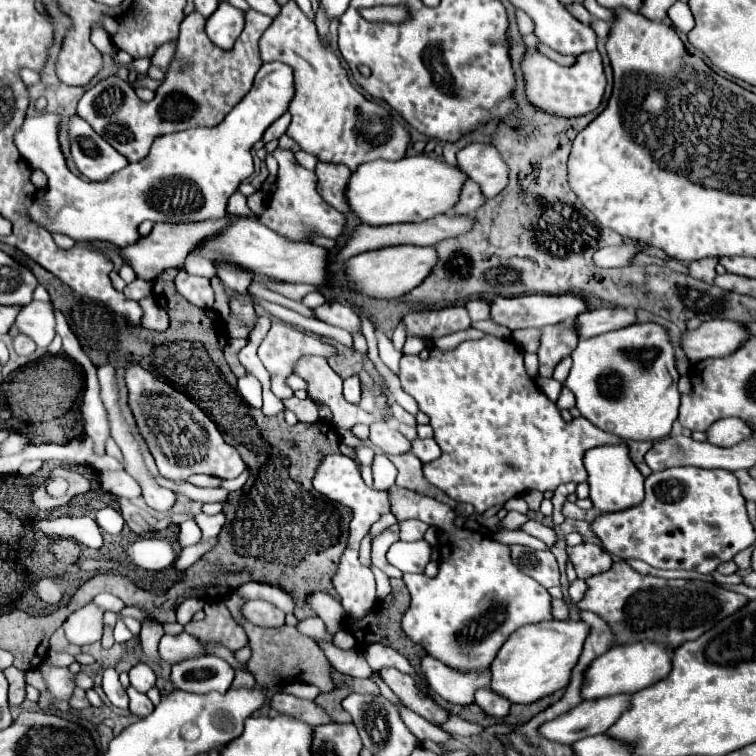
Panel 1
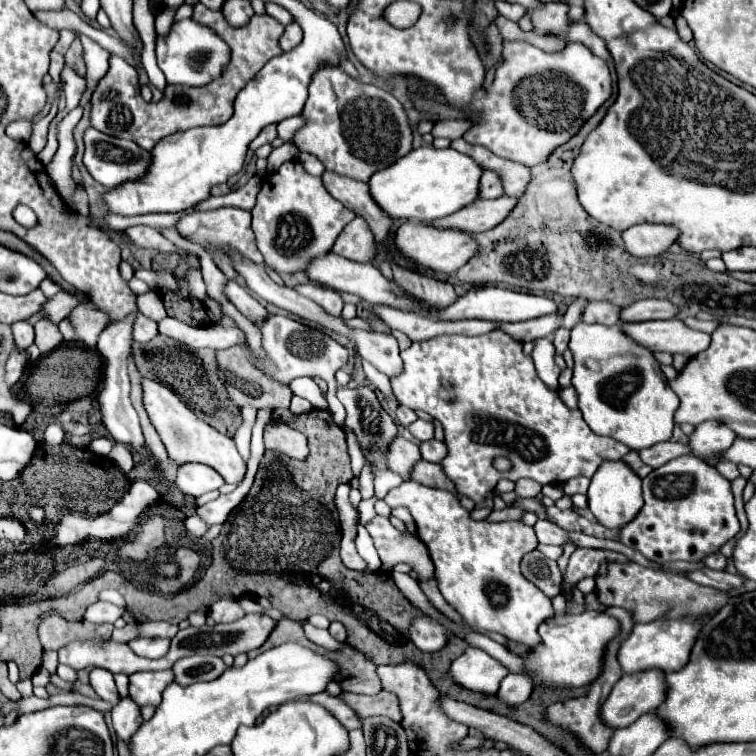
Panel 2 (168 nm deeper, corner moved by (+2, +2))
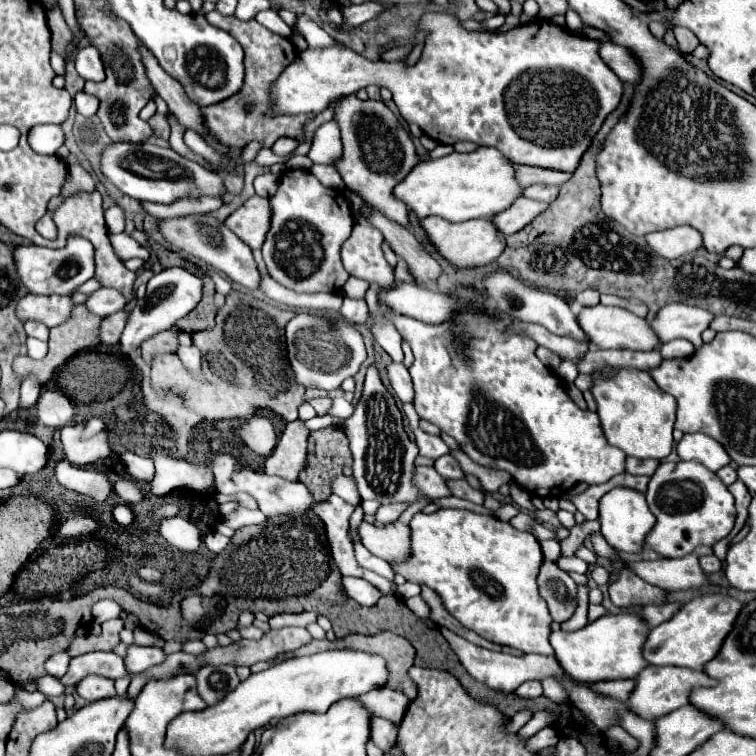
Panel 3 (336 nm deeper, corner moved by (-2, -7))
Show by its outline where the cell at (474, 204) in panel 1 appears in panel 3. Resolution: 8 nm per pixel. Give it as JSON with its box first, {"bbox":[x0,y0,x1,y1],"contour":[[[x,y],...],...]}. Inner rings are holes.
{"bbox":[516,166,572,186],"contour":[[[516,166],[516,178],[522,186],[530,184],[554,184],[562,186],[568,182],[572,174],[560,172],[560,170],[548,170],[548,168],[538,168],[538,166]]]}

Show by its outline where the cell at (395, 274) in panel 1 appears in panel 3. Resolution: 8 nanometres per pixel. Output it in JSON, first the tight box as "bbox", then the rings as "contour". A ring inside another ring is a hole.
{"bbox":[422,218,506,268],"contour":[[[424,218],[422,228],[428,232],[432,244],[438,248],[438,252],[454,266],[458,268],[470,268],[470,266],[484,266],[494,262],[506,246],[506,236],[500,234],[496,224],[488,218],[468,220],[468,222],[448,222],[446,218]]]}

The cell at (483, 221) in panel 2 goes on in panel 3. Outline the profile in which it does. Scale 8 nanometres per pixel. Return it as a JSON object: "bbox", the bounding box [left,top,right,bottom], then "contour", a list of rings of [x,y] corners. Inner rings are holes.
{"bbox":[492,196,548,236],"contour":[[[522,196],[508,210],[496,214],[492,220],[500,228],[500,232],[508,236],[508,234],[514,234],[514,232],[522,230],[524,226],[528,226],[532,222],[532,218],[542,214],[546,208],[548,208],[548,204],[536,202],[532,198],[524,198]]]}

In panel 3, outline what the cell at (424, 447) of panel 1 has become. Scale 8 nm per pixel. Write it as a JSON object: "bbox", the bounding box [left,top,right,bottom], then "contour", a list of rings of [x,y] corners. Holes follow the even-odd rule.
{"bbox":[434,454,464,480],"contour":[[[446,454],[446,456],[438,458],[438,460],[436,460],[436,464],[434,464],[434,468],[442,474],[442,478],[444,478],[444,480],[464,478],[464,472],[462,472],[460,464],[458,464],[458,462],[454,460],[454,456],[450,456],[450,454]]]}

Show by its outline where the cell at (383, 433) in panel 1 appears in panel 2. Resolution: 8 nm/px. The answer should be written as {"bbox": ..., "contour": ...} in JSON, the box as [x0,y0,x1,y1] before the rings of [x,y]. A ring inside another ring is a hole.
{"bbox":[384,433,420,479],"contour":[[[400,433],[392,439],[392,445],[388,445],[388,453],[384,455],[386,467],[400,473],[404,479],[408,479],[408,473],[418,459],[420,459],[418,445],[406,441]]]}

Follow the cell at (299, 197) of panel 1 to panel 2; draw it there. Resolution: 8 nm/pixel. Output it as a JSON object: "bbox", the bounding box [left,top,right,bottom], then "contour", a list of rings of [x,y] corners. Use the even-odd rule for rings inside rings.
{"bbox":[252,161,356,273],"contour":[[[286,161],[280,169],[262,179],[262,187],[257,195],[256,207],[252,209],[252,229],[256,235],[256,243],[260,253],[264,255],[264,263],[278,273],[298,273],[304,265],[318,255],[324,255],[332,249],[338,233],[356,217],[350,209],[346,209],[340,201],[336,201],[324,185],[320,185],[320,177],[310,175],[300,161]]]}

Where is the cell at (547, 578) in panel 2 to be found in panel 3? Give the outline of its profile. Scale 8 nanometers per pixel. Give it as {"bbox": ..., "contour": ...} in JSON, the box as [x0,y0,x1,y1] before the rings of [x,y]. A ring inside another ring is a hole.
{"bbox":[538,562,576,624],"contour":[[[544,562],[538,574],[540,596],[546,600],[552,620],[562,624],[576,610],[576,582],[562,572],[554,562]]]}

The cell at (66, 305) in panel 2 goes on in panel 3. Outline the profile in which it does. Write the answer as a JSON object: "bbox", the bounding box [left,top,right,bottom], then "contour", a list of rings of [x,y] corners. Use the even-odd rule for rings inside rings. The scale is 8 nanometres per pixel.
{"bbox":[86,288,126,316],"contour":[[[112,288],[96,290],[86,302],[86,308],[100,316],[110,316],[110,314],[122,310],[124,306],[126,306],[124,294],[120,294],[120,290],[112,290]]]}

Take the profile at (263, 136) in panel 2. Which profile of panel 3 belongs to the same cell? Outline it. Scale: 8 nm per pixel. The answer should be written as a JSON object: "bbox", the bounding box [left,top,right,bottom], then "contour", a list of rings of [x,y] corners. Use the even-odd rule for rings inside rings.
{"bbox":[240,142,262,162],"contour":[[[250,142],[250,144],[246,144],[246,146],[242,148],[242,152],[240,152],[240,162],[252,162],[254,156],[256,156],[256,152],[258,152],[260,148],[262,148],[260,142]]]}

